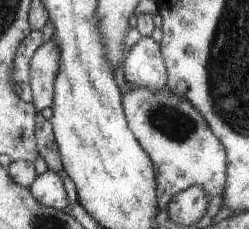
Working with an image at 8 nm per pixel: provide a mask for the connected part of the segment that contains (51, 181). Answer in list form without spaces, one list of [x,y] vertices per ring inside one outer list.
[[[53,171],[38,174],[28,188],[36,199],[51,209],[65,209],[70,204],[61,176]]]

